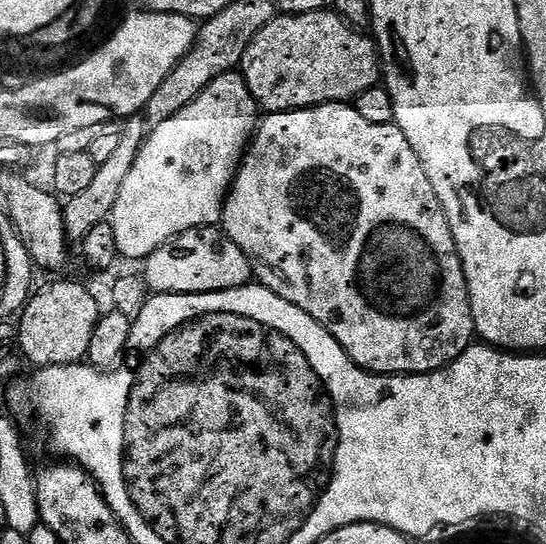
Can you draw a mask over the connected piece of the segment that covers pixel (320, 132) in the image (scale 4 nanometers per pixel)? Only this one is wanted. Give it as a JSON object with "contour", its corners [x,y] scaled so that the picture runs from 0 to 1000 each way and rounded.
{"contour":[[[639,188],[590,189],[582,197],[551,197],[540,204],[493,206],[474,224],[473,239],[465,243],[465,252],[458,257],[458,268],[443,289],[443,305],[436,309],[436,324],[429,327],[429,338],[421,342],[421,353],[414,357],[414,375],[407,379],[407,408],[403,417],[432,450],[440,450],[440,465],[447,465],[447,472],[454,472],[463,511],[478,526],[489,528],[493,535],[505,539],[520,553],[557,568],[557,575],[564,575],[564,583],[571,583],[588,601],[601,605],[601,612],[608,612],[608,619],[615,619],[615,627],[630,642],[630,649],[637,649],[637,656],[652,673],[667,676],[681,689],[782,689],[793,682],[804,682],[819,667],[835,664],[870,629],[872,610],[868,605],[868,585],[864,583],[861,540],[857,539],[857,524],[850,509],[846,482],[835,458],[835,443],[828,436],[828,421],[821,414],[821,399],[813,392],[810,371],[799,362],[799,347],[791,347],[791,333],[784,333],[784,318],[777,318],[777,303],[769,303],[769,289],[762,289],[762,274],[755,274],[755,267],[747,267],[747,252],[740,252],[740,244],[723,224],[683,228],[670,217],[659,215],[652,197]]]}

